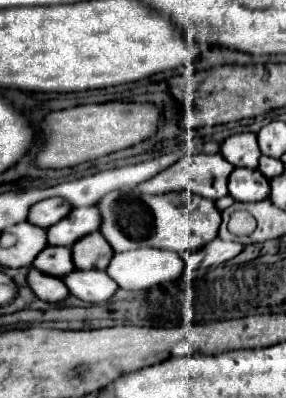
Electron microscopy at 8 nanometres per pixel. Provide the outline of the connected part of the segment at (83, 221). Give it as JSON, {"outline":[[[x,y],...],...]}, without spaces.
{"outline":[[[98,206],[74,208],[66,218],[62,218],[58,224],[54,224],[48,230],[48,244],[70,248],[82,236],[96,232],[100,220],[102,220],[102,216],[98,216]]]}

